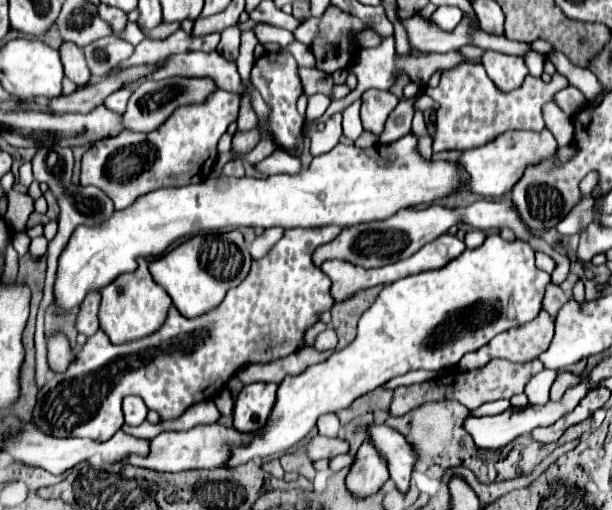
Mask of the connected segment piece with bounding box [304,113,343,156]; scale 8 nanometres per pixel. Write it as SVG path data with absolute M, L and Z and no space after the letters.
M341 113L333 114L327 122L323 130L307 130L304 131L304 136L309 136L311 140L310 153L313 156L325 154L329 152L341 138L343 132L341 127Z

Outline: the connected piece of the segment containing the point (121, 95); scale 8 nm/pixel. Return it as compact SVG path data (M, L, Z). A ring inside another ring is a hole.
M125 86L125 88L117 90L117 92L113 92L113 94L105 100L105 106L107 106L107 108L111 108L111 110L115 110L115 112L123 112L123 110L125 110L125 106L127 106L129 96L131 96L131 88L129 88L129 86Z

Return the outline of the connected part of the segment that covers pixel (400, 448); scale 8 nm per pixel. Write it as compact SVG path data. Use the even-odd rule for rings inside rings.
M371 424L367 426L365 434L369 442L383 454L387 468L389 468L389 476L395 482L395 486L401 492L407 492L411 472L417 460L411 444L397 430L385 424Z

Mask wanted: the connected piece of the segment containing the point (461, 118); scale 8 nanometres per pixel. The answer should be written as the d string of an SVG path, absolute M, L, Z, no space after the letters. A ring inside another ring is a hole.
M461 62L459 66L445 70L437 88L425 88L425 92L437 104L437 132L433 136L433 152L441 150L469 150L485 142L495 140L507 130L543 130L541 108L553 100L553 94L565 88L569 82L565 76L553 74L553 80L545 84L541 78L527 76L523 86L501 92L485 74L483 64Z

